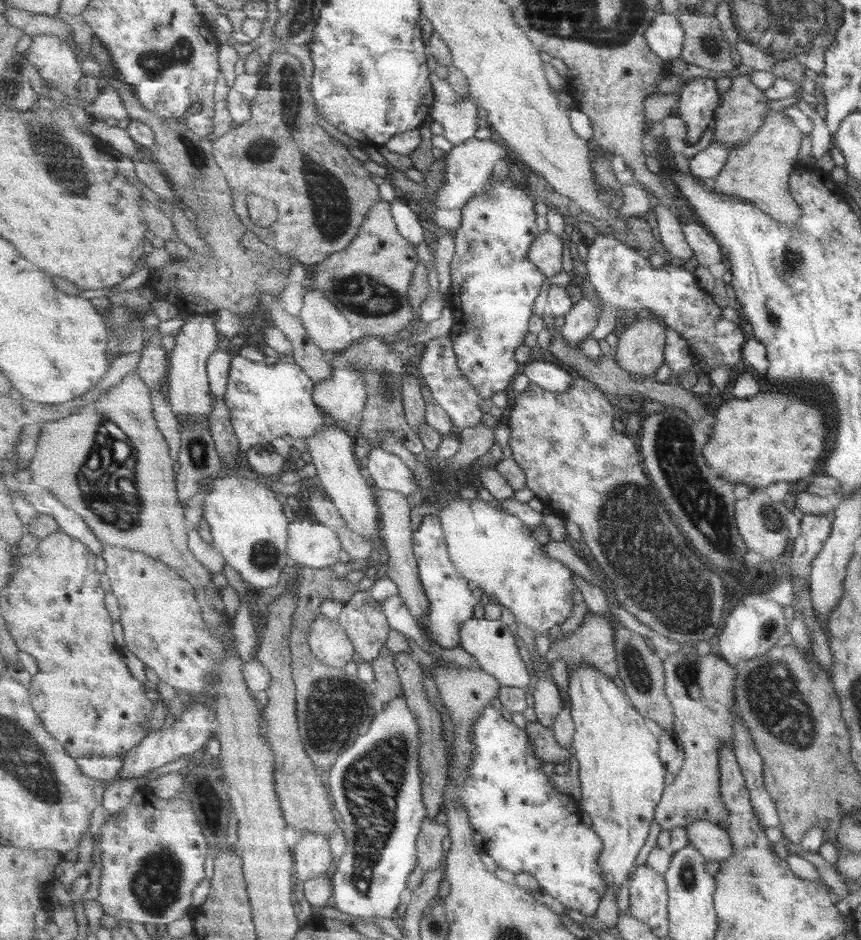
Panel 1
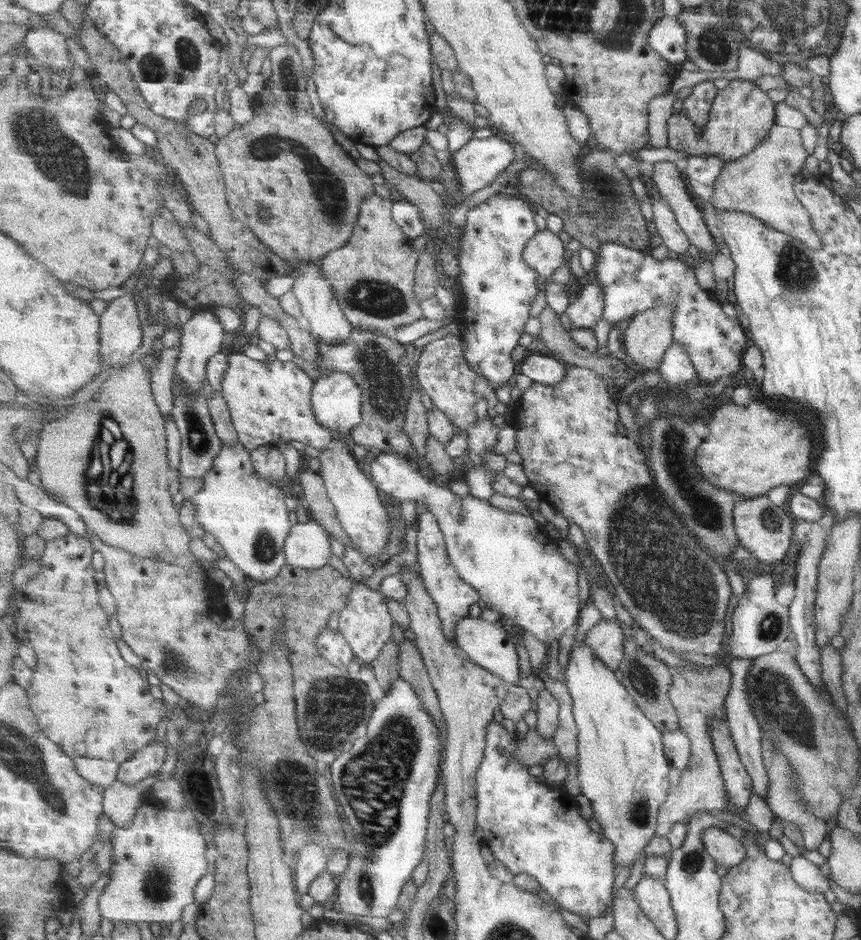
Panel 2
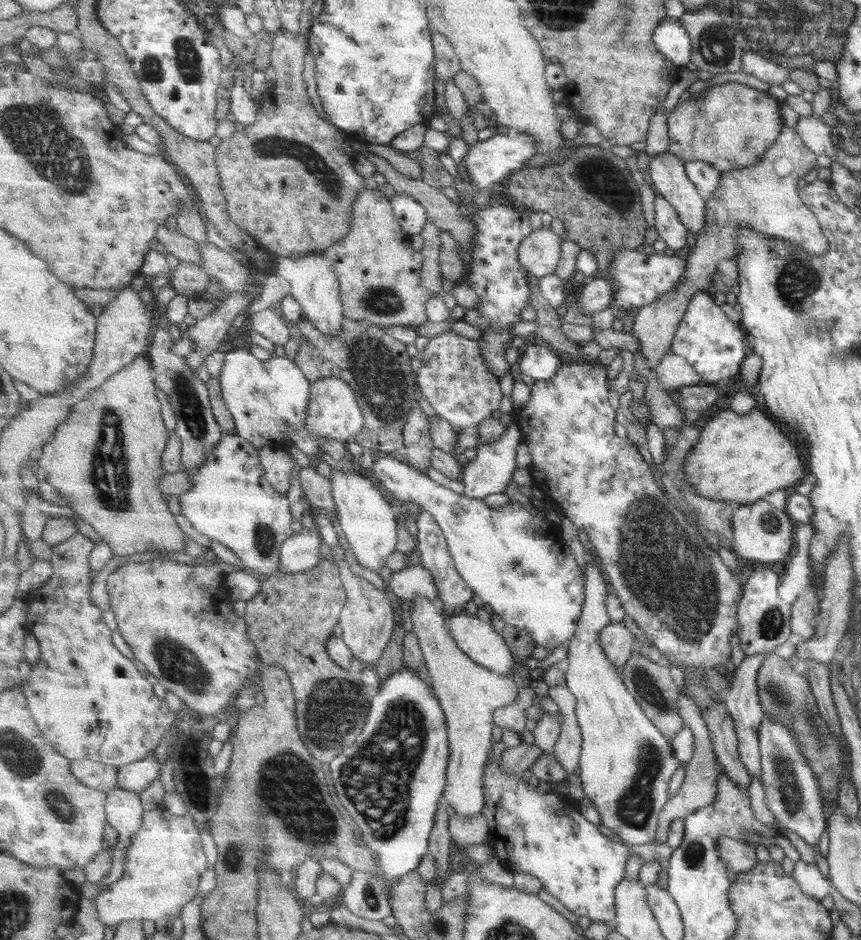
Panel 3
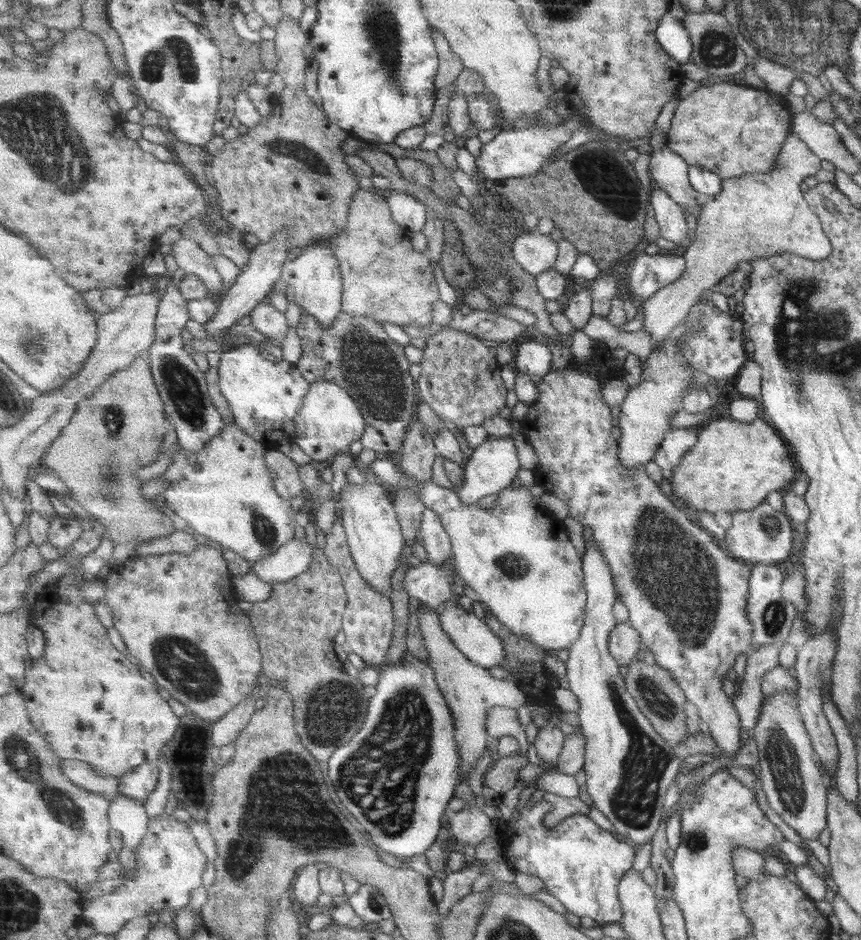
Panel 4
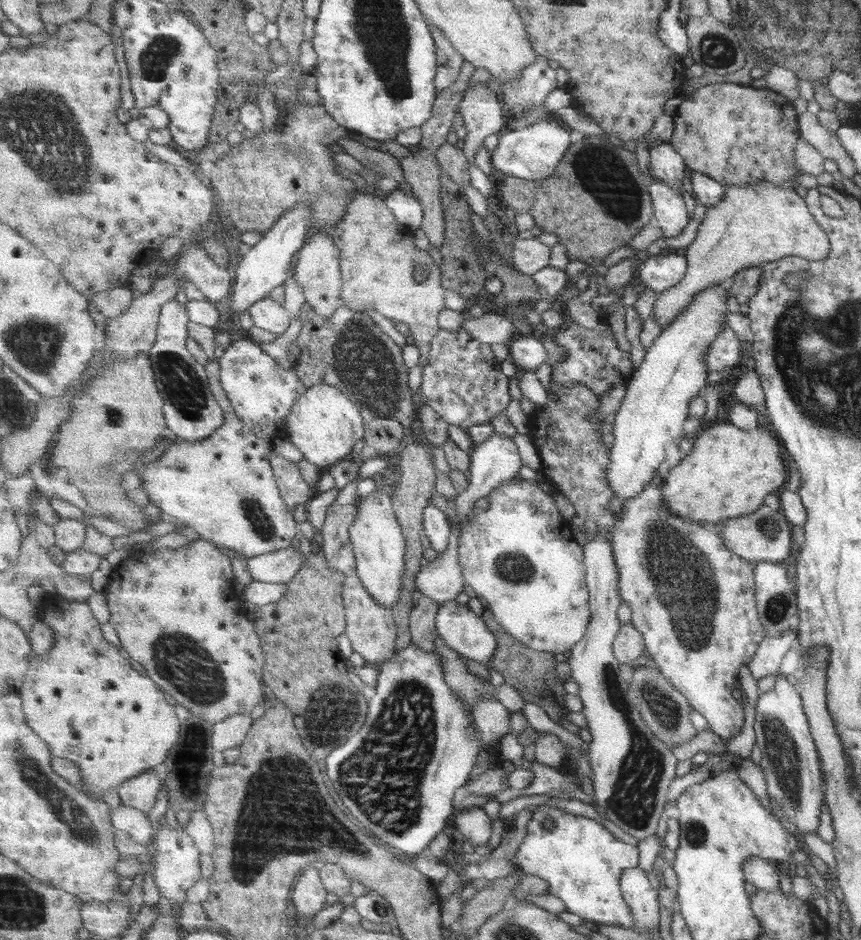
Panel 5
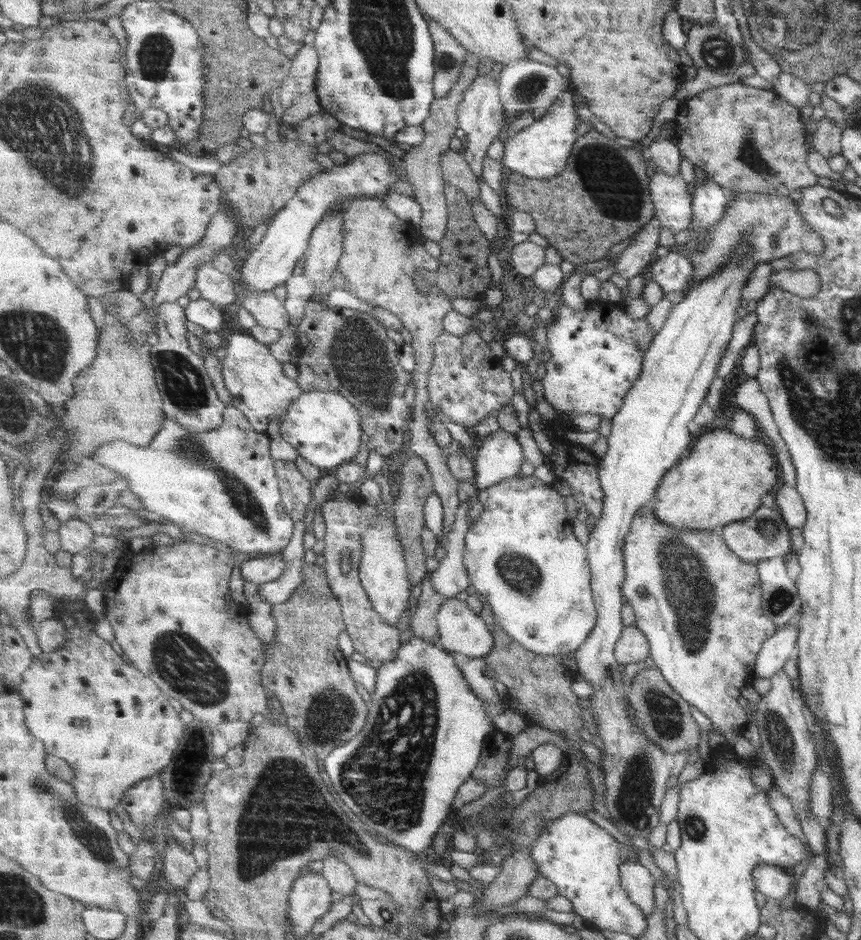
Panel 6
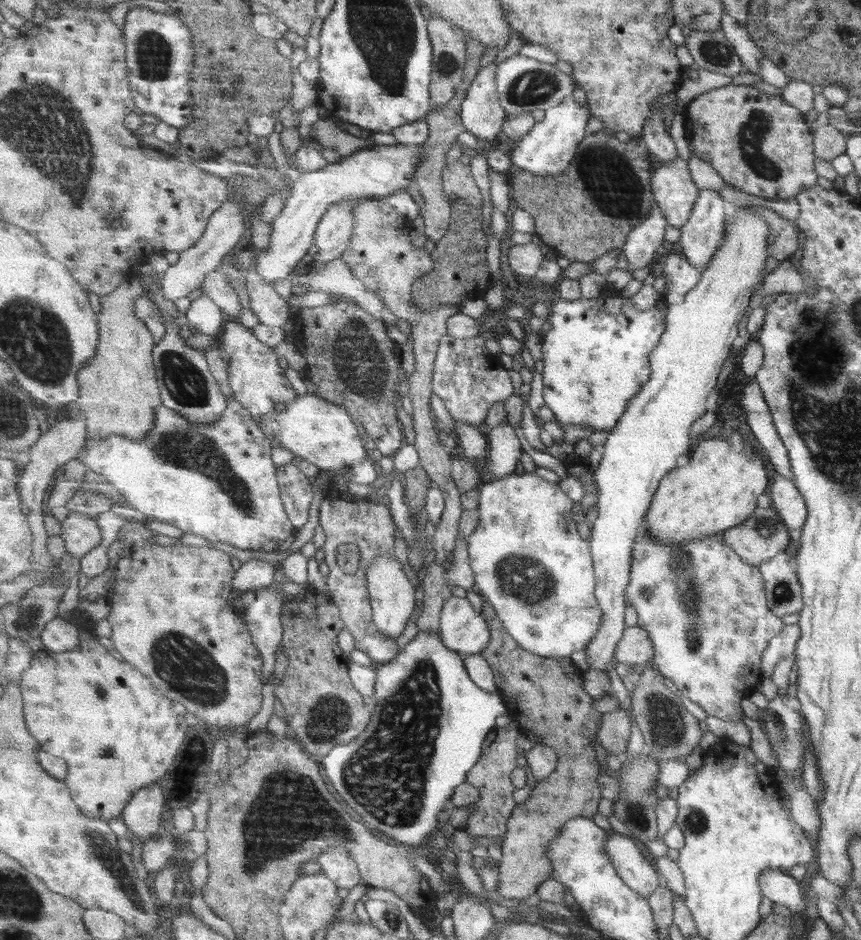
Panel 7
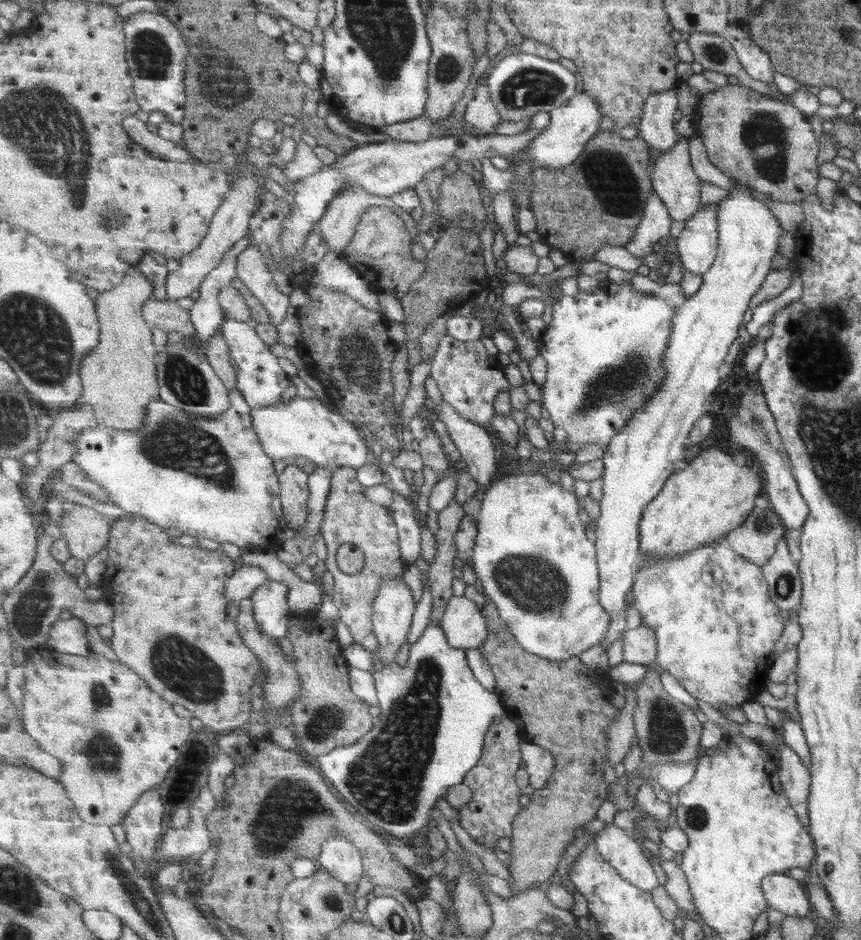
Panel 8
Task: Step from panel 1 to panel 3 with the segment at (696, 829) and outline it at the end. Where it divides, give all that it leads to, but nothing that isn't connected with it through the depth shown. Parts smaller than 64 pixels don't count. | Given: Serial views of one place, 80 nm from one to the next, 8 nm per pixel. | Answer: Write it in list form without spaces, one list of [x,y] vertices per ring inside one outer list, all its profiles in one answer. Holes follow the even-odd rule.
[[[726,836],[718,838],[719,856],[728,871],[735,873],[747,872],[755,864],[754,846]]]

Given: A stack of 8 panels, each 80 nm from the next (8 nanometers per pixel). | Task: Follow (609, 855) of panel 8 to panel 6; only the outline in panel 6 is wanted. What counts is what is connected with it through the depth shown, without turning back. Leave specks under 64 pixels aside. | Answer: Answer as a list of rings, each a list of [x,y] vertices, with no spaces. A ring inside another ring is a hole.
[[[623,861],[620,866],[623,888],[630,894],[646,914],[646,918],[653,919],[656,911],[656,891],[658,885],[651,872],[638,861]]]

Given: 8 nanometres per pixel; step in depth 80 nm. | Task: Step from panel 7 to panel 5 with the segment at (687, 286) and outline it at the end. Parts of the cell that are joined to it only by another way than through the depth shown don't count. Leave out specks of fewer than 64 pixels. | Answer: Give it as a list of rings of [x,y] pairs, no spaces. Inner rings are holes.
[[[672,251],[668,255],[649,256],[639,266],[635,284],[639,290],[652,289],[656,294],[677,286],[688,271],[688,260],[686,256],[679,256]]]

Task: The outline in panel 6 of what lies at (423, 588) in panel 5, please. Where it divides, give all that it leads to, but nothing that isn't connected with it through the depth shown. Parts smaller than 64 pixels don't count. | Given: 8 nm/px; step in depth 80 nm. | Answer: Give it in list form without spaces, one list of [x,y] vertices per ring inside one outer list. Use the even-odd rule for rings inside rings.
[[[499,429],[477,445],[475,462],[478,499],[486,488],[502,480],[513,479],[522,472],[525,453],[516,434]],[[473,499],[461,502],[452,531],[448,534],[446,555],[439,561],[439,566],[432,571],[432,583],[439,594],[446,600],[455,598],[459,592],[465,592],[472,585],[465,564],[466,536],[472,527],[470,512]]]

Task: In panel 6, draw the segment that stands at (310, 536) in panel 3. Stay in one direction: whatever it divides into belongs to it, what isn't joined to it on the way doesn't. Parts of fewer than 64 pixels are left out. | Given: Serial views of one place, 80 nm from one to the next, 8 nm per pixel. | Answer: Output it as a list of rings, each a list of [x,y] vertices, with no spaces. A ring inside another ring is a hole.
[[[263,555],[260,558],[247,559],[240,565],[242,578],[258,585],[273,582],[288,572],[288,561],[284,555],[282,558]]]

